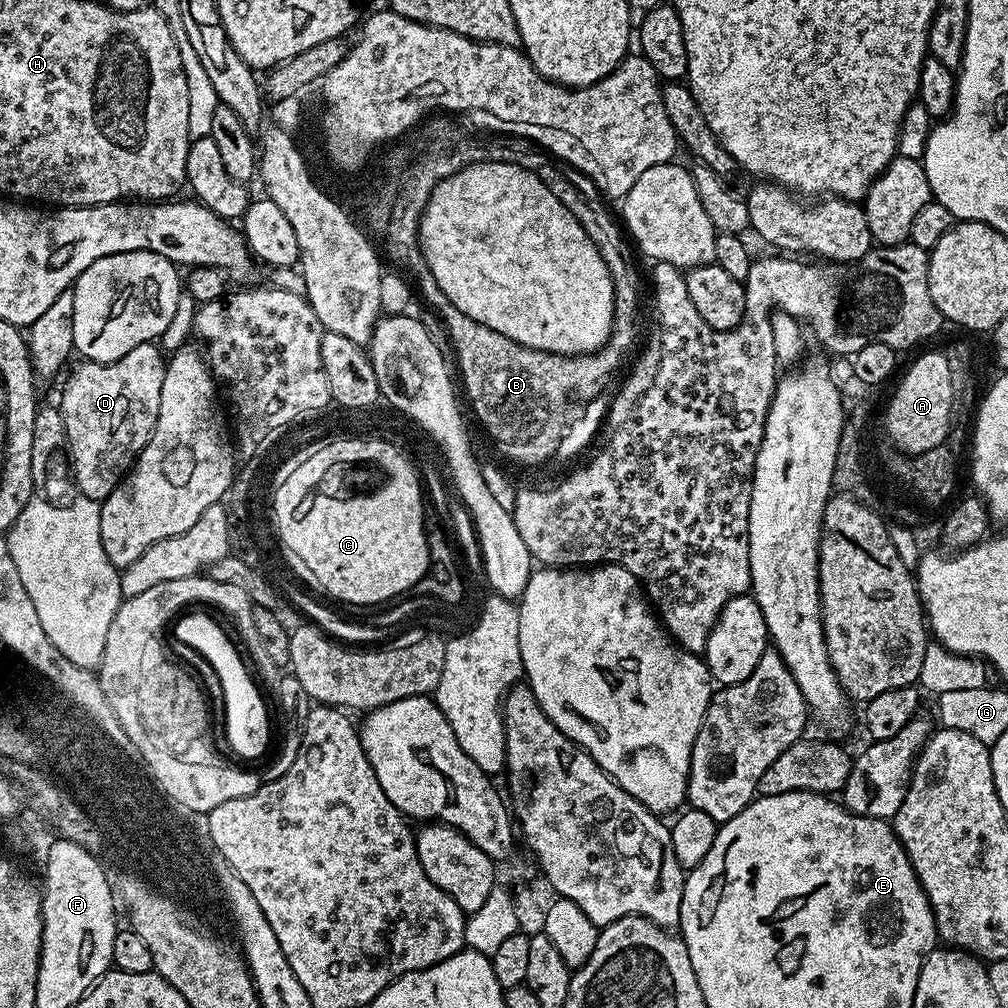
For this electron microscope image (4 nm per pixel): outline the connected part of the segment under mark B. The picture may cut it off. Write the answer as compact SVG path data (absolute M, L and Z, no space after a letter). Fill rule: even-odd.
M620 244L616 252L603 253L616 295L614 331L608 343L599 351L582 353L578 356L562 356L548 351L536 351L510 338L500 340L502 334L498 334L498 330L490 330L490 326L482 326L466 318L466 314L462 314L458 306L454 306L450 298L442 294L438 282L434 282L434 274L430 274L430 266L426 266L423 258L417 259L411 265L410 273L412 272L413 276L411 279L418 285L418 292L424 304L438 313L446 329L447 339L451 343L456 343L456 356L460 359L460 372L466 394L471 400L472 410L494 440L497 448L506 457L522 464L540 464L558 452L562 456L574 456L591 442L599 426L601 429L607 415L607 403L599 401L612 376L619 370L620 359L635 346L636 335L640 332L640 272L632 261L633 249L629 248Z

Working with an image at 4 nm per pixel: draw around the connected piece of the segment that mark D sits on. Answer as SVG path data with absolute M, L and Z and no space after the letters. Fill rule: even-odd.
M159 343L134 346L130 354L122 354L109 364L93 360L80 362L72 377L64 384L58 407L62 422L66 422L66 456L74 473L74 484L79 495L103 502L131 473L136 457L147 446L158 422L158 406L162 406L162 378L166 367L165 353L160 353Z

